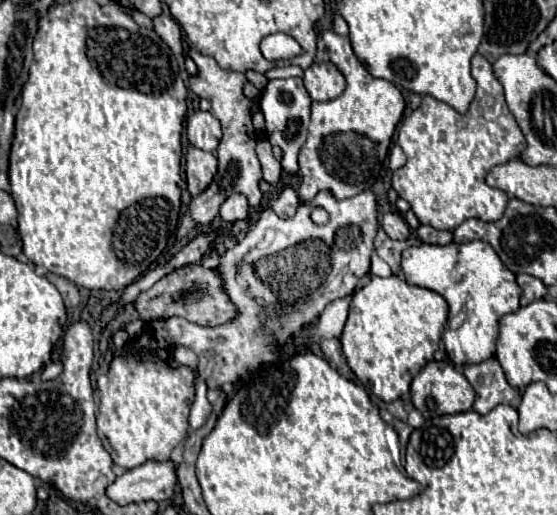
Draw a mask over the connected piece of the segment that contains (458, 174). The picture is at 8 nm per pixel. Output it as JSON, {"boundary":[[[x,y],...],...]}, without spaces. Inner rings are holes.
{"boundary":[[[481,53],[471,57],[471,75],[477,81],[477,95],[465,115],[451,109],[447,103],[425,95],[419,109],[403,119],[397,133],[407,163],[393,173],[393,189],[411,205],[423,225],[435,229],[451,231],[471,217],[481,221],[499,221],[509,197],[501,189],[491,189],[485,183],[485,175],[491,167],[519,157],[525,149],[525,137],[505,105],[503,87],[493,75],[491,63]],[[485,95],[499,99],[503,105],[501,115],[493,121],[487,121],[479,113],[479,101]]]}

